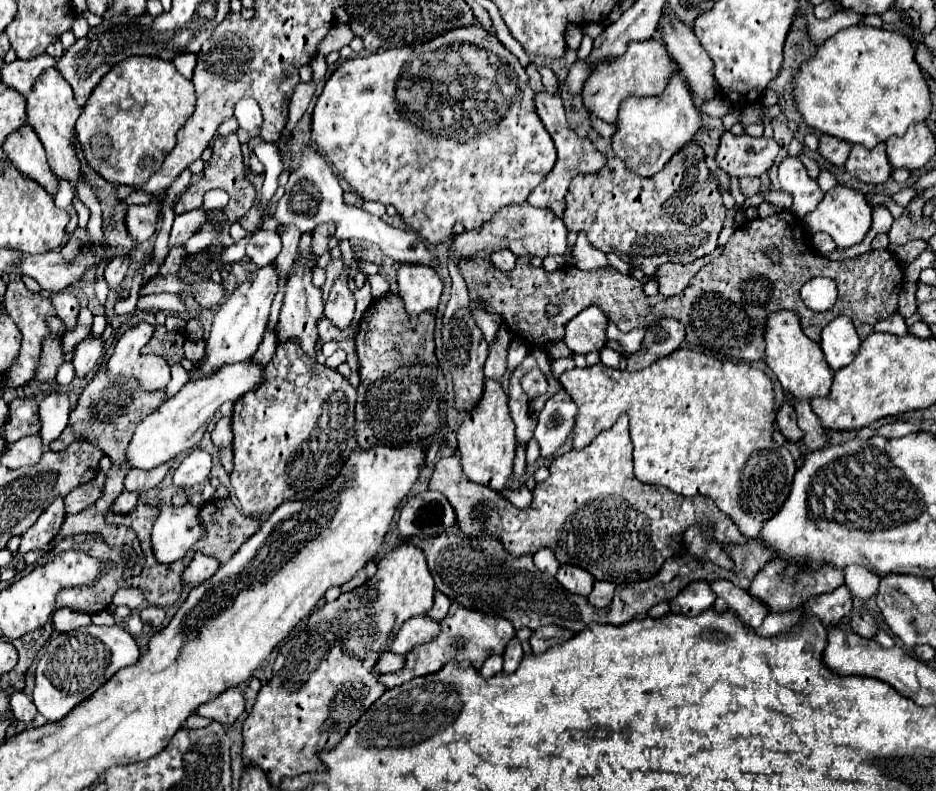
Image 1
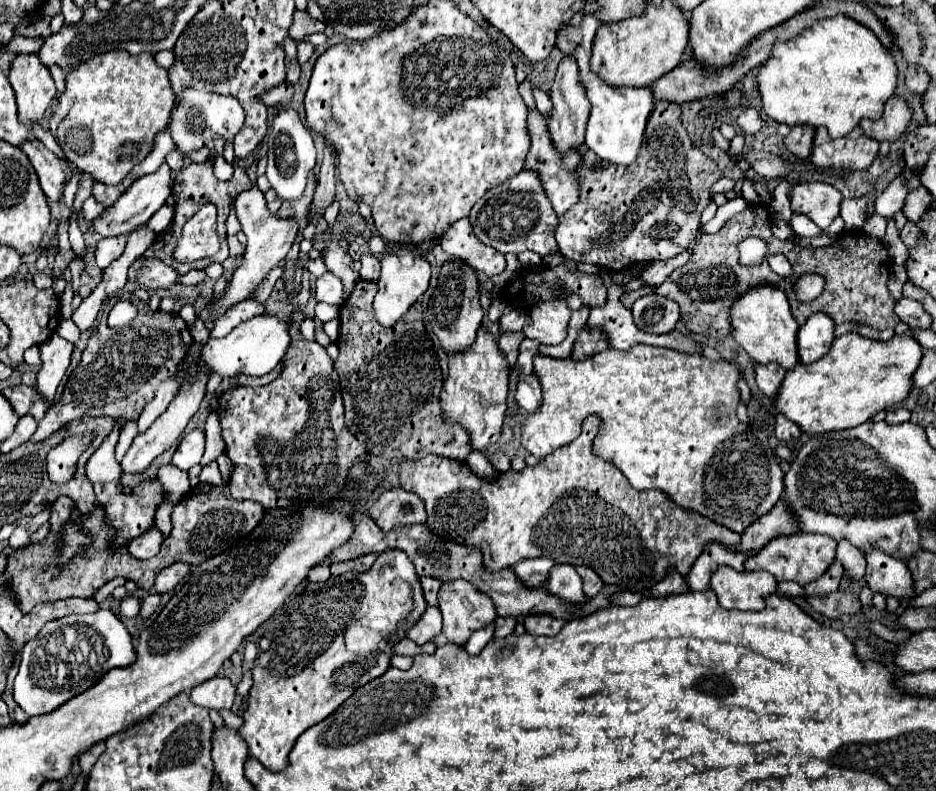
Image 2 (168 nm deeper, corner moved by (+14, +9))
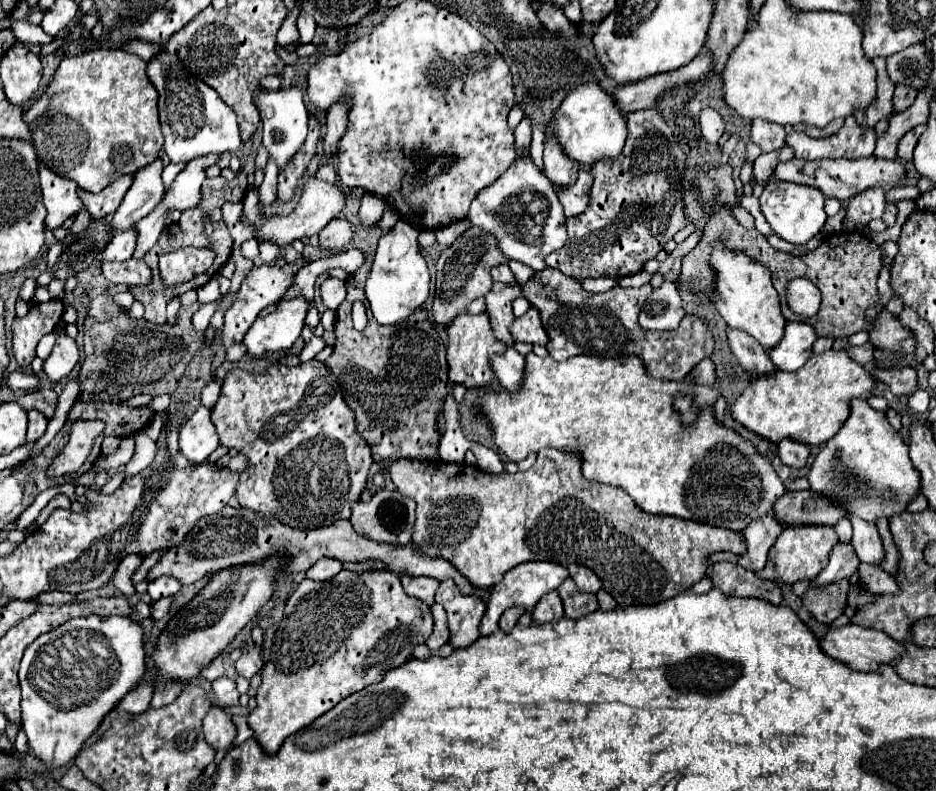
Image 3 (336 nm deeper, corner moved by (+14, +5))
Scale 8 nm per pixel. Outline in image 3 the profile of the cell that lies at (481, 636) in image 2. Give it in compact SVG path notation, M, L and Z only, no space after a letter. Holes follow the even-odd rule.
M528 561L522 565L516 565L514 569L510 569L504 579L494 585L490 589L490 597L486 601L486 613L482 617L480 623L480 633L482 635L492 635L498 629L498 619L500 615L508 609L508 607L524 607L524 609L532 609L542 595L546 595L552 589L558 589L558 585L568 577L568 569L564 565L554 565L554 561Z

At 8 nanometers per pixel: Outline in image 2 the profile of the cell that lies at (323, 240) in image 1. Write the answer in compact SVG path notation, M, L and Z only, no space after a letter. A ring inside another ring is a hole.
M326 145L324 151L324 159L322 159L322 167L318 173L318 183L316 183L316 191L314 191L314 201L312 201L312 213L314 215L322 215L334 201L336 197L336 157L334 157L334 149L330 145Z

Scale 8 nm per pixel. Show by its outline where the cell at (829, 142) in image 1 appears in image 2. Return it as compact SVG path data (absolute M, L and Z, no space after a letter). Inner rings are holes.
M804 125L792 127L790 135L784 139L784 145L788 147L788 151L792 151L800 159L808 161L810 159L810 147L814 143L814 133L816 133L816 129L810 129L810 127L804 127Z

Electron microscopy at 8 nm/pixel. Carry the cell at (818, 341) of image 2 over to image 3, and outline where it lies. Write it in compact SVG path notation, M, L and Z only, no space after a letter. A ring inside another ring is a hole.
M788 321L782 341L774 345L774 349L766 349L766 355L772 359L776 369L796 371L812 355L814 341L816 341L816 333L808 323Z

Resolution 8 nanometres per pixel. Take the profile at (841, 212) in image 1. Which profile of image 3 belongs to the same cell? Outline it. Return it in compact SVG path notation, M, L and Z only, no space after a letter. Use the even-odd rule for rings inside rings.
M770 181L760 195L760 205L766 221L770 223L772 231L792 245L806 245L826 221L824 213L824 195L808 185L788 183L788 181Z

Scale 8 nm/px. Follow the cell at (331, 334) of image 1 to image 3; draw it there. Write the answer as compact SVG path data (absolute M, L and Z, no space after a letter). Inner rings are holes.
M314 359L296 367L274 363L264 373L232 369L226 373L222 393L210 413L220 443L238 449L250 459L248 469L240 473L236 489L236 499L242 507L278 517L294 529L318 529L350 517L350 505L360 499L372 467L370 445L358 435L354 413L348 409L336 377L322 361Z

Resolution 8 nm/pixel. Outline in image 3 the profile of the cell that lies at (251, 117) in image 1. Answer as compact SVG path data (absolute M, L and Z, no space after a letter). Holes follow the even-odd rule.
M162 49L152 61L148 61L146 73L158 91L164 151L174 163L188 163L194 157L208 153L236 151L242 145L236 115L228 109L228 105L224 105L214 89L182 69L176 53L166 53L166 49Z

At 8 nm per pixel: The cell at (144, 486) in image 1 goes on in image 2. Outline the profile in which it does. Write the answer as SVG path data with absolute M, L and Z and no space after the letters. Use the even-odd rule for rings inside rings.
M200 375L196 383L188 385L186 389L182 389L182 391L178 393L178 397L174 397L174 401L168 405L168 409L158 417L158 421L154 421L154 423L150 425L148 431L140 433L140 435L132 441L128 453L124 455L124 459L122 459L122 463L120 463L122 469L124 469L124 473L142 473L142 471L146 471L148 465L150 465L160 453L168 451L168 449L180 439L180 435L184 433L184 429L186 429L190 417L198 411L202 399L204 399L204 389L206 389L206 377Z

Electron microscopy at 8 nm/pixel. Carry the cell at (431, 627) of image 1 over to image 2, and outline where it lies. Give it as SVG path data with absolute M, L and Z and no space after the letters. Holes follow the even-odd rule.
M428 607L424 611L424 615L418 619L418 623L414 623L408 631L406 637L410 637L412 641L416 641L418 645L430 641L436 633L440 633L442 629L442 615L438 607Z

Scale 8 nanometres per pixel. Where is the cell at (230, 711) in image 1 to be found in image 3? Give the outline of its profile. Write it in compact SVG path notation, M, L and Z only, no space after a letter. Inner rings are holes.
M220 677L212 683L212 689L214 689L214 695L216 695L216 703L222 705L222 707L232 707L238 703L238 689L236 689L236 683L228 677Z

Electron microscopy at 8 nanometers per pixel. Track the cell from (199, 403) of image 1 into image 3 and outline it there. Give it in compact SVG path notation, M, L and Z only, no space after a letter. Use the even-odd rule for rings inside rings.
M302 295L292 299L282 299L276 305L276 311L256 319L244 337L246 353L252 357L264 359L270 353L282 353L292 347L300 337L300 331L306 321L310 301Z

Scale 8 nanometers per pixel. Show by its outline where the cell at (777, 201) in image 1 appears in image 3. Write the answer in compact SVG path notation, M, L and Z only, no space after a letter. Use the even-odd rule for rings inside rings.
M642 109L626 115L628 137L622 149L622 157L614 161L598 161L592 165L594 185L590 193L588 209L568 219L568 241L560 251L554 251L546 257L546 265L552 269L560 269L564 275L582 281L588 277L614 277L620 279L624 275L638 273L646 261L654 259L658 251L674 237L676 231L686 227L684 205L680 193L680 173L684 171L684 153L678 147L672 129L662 119L656 109Z

